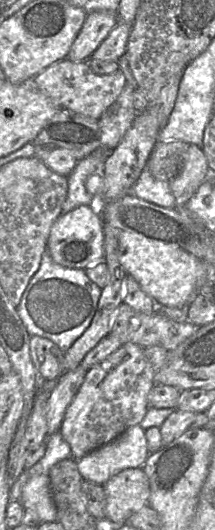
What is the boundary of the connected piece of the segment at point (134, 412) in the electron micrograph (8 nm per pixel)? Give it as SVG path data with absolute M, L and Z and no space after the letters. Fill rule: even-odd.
M126 343L111 353L105 360L96 364L86 373L76 396L68 406L59 432L69 444L74 459L78 460L89 452L113 441L129 427L140 424L148 408L148 395L154 383L154 369L144 355L144 348Z

